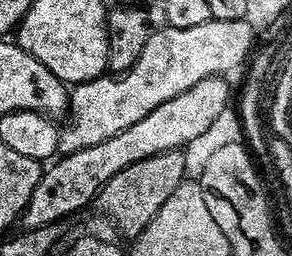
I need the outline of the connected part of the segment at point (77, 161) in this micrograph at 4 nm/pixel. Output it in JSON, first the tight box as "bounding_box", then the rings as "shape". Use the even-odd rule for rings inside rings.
{"bounding_box":[19,75,229,229],"shape":[[[210,75],[202,79],[202,83],[190,87],[190,91],[182,91],[182,95],[166,99],[162,107],[154,107],[154,111],[150,111],[146,119],[134,123],[134,127],[126,127],[126,131],[118,131],[118,135],[94,147],[57,156],[41,172],[38,187],[34,187],[34,195],[30,195],[30,201],[20,215],[19,228],[37,229],[63,222],[63,217],[68,217],[87,205],[91,206],[104,184],[118,175],[118,171],[130,167],[130,163],[166,153],[170,149],[183,150],[192,139],[209,130],[214,119],[229,108],[228,85],[224,81],[227,80]]]}

